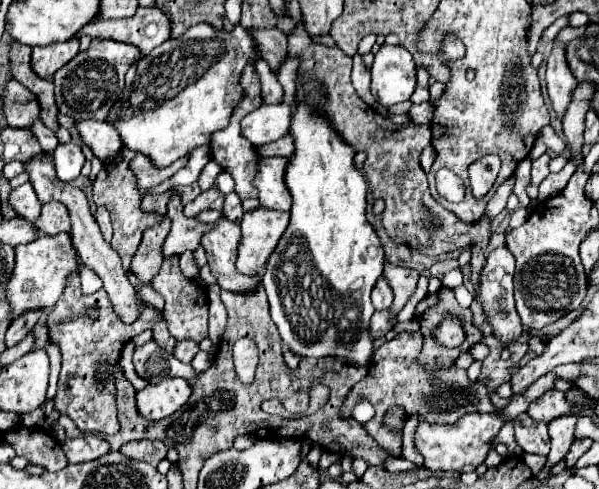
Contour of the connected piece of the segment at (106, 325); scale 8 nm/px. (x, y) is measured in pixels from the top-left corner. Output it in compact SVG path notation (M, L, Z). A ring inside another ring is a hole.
M71 273L67 285L63 289L61 299L55 303L53 311L47 315L45 323L49 329L49 341L55 343L61 351L61 373L59 373L59 389L53 399L55 409L61 415L67 415L75 421L75 425L87 435L115 435L117 433L117 407L115 407L115 379L113 367L119 361L121 347L131 341L131 337L139 335L145 329L151 329L161 313L141 303L141 319L133 325L125 325L113 315L113 307L109 307L109 299L105 299L105 291L97 291L93 295L81 293L79 275Z

